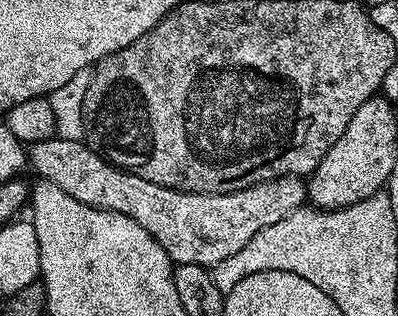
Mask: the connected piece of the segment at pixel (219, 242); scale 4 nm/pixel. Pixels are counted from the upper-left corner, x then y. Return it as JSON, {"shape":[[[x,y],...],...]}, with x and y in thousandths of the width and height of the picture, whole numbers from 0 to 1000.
{"shape":[[[141,434],[80,456],[68,478],[68,516],[78,541],[83,528],[85,557],[148,585],[158,611],[178,611],[201,642],[309,674],[329,699],[349,699],[410,775],[437,835],[487,832],[533,848],[560,813],[601,801],[651,725],[671,725],[671,712],[691,712],[691,699],[711,699],[736,668],[754,668],[771,630],[769,570],[744,554],[714,554],[558,617],[442,604],[289,525],[211,446]]]}

